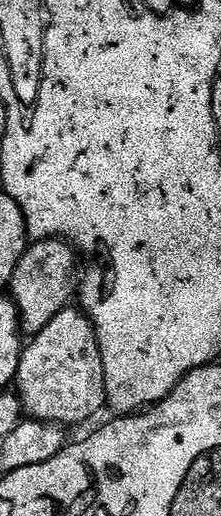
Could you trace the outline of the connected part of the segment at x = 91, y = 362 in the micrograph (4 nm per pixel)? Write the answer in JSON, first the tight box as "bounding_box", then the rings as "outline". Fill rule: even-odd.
{"bounding_box":[16,309,106,428],"outline":[[[81,309],[61,310],[48,328],[25,343],[16,379],[16,393],[23,411],[31,419],[56,422],[63,428],[71,428],[104,406],[106,377],[100,344],[93,324]]]}

